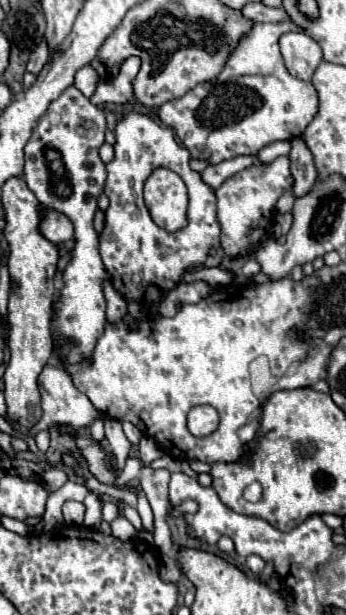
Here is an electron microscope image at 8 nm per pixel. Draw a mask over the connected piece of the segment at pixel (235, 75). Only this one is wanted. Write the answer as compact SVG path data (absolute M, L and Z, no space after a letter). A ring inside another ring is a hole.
M291 21L257 23L213 81L199 83L187 95L161 107L161 123L175 129L195 159L221 163L231 157L253 155L269 143L303 135L317 113L319 99L313 83L293 79L283 63L279 37L287 31L301 31L301 27Z

